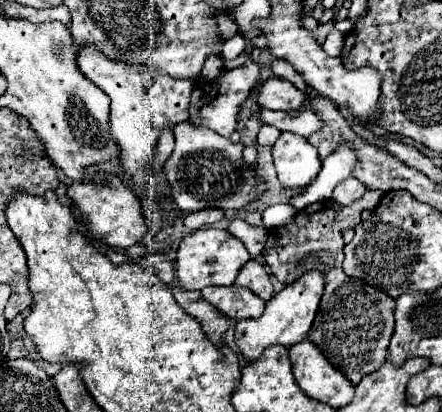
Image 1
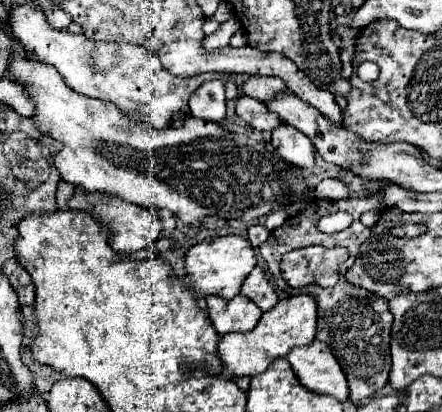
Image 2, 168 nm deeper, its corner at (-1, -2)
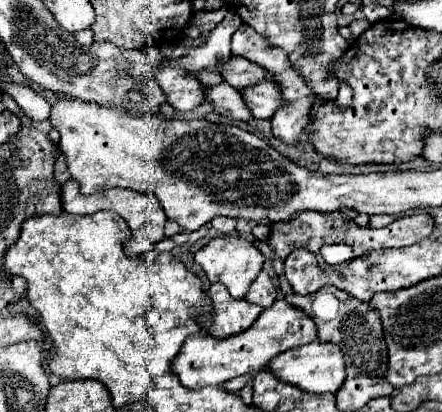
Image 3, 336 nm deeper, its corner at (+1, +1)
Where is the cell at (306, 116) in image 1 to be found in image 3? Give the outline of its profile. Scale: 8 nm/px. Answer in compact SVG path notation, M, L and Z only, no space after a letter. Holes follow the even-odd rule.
M220 83L216 87L208 87L208 101L216 107L218 113L228 115L232 119L248 121L252 117L252 111L246 105L242 93L238 89L232 89L228 83Z

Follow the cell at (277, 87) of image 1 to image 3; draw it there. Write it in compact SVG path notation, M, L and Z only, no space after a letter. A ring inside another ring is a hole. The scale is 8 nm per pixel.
M230 57L228 65L224 65L222 77L232 87L244 89L244 87L256 85L258 81L264 81L266 79L266 71L260 65L248 61L244 57Z

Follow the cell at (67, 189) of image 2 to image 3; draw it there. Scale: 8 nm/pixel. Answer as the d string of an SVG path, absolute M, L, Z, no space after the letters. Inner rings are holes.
M60 153L60 157L58 157L58 161L56 161L56 165L54 165L54 177L56 177L56 181L60 183L60 185L64 185L66 181L70 181L72 177L70 177L70 173L68 173L68 169L66 169L66 161L62 159L64 155Z

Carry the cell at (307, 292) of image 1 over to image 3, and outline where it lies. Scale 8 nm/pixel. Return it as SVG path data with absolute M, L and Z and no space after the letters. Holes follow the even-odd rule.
M276 301L272 307L260 313L250 329L240 335L232 335L228 339L216 339L212 335L188 337L176 355L172 369L184 387L202 389L206 385L222 385L246 373L256 373L264 369L278 353L312 341L316 341L314 321L302 309L292 307L286 301Z

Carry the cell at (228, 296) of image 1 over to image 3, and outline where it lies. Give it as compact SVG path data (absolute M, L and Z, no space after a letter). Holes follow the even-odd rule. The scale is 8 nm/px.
M214 283L208 289L208 295L212 297L212 311L214 311L214 321L206 325L206 331L212 337L226 339L232 335L238 335L246 331L262 313L260 307L244 301L244 299L234 299L230 297L228 289L220 283Z

